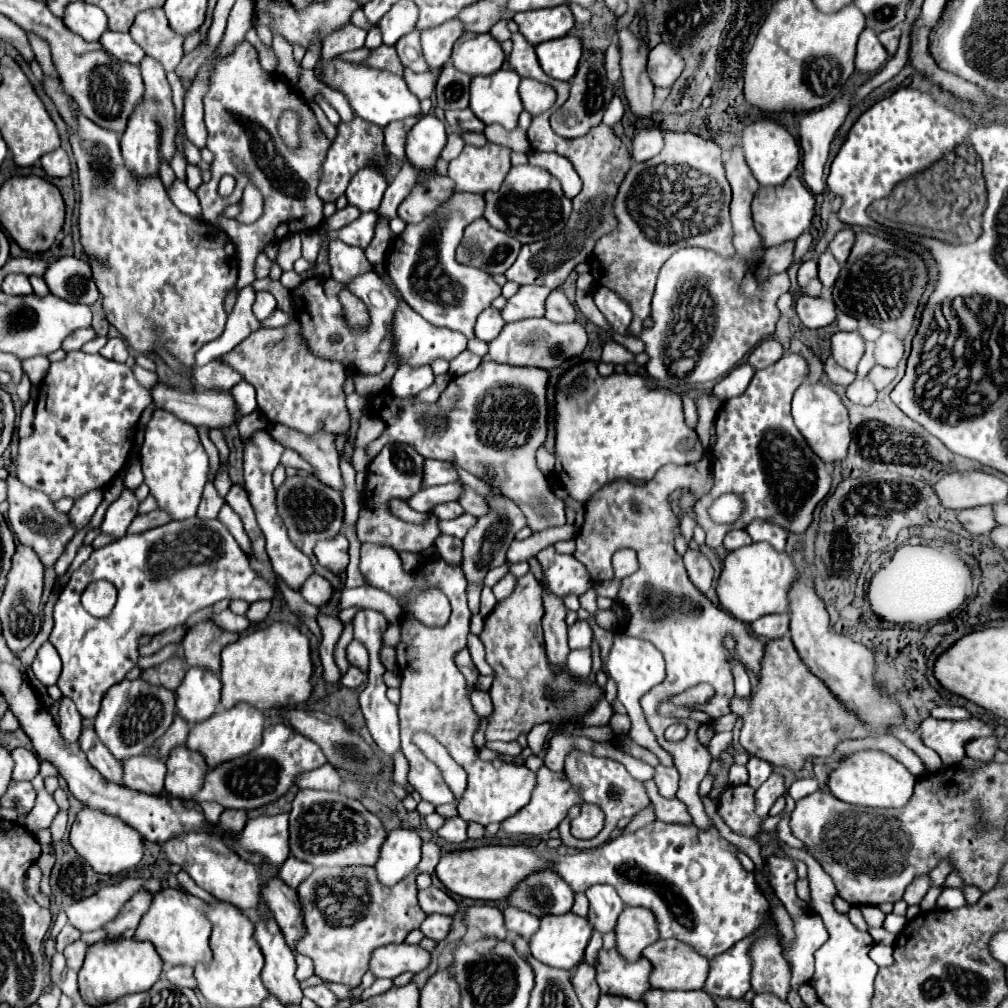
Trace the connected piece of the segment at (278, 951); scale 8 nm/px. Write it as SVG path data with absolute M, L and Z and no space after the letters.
M260 894L260 900L258 900L256 910L258 910L258 914L260 914L262 920L258 920L258 922L254 924L254 940L258 942L258 946L260 946L260 950L262 950L262 954L264 954L264 958L266 958L266 964L264 964L264 970L262 970L262 982L264 982L264 986L270 990L270 994L278 996L280 1002L284 1002L286 1006L290 1006L290 1004L300 1004L300 1000L302 1000L302 990L300 990L300 986L298 986L298 980L294 978L294 972L296 972L294 954L292 954L292 950L286 946L284 936L280 936L280 928L278 928L278 924L274 922L274 916L272 916L270 908L266 906L262 894Z

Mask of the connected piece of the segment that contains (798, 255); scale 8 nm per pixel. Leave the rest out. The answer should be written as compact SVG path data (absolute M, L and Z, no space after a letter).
M804 232L804 234L796 240L796 250L794 250L794 262L792 262L792 264L802 262L804 254L808 252L810 246L812 246L812 234L810 234L810 232Z

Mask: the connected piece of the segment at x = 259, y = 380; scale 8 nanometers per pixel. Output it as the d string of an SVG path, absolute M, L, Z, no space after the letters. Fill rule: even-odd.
M296 318L280 328L260 328L252 332L228 352L228 356L222 356L222 362L238 370L242 378L256 388L258 410L268 422L288 426L308 436L316 432L348 432L350 414L344 394L346 368L336 360L316 356L308 348L308 340Z

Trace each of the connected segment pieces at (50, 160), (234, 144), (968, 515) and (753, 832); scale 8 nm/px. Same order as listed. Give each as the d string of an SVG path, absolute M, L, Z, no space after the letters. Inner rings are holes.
M58 148L54 152L48 152L40 158L42 162L42 168L48 176L52 178L64 178L64 176L70 176L70 160L68 160L68 154Z
M242 42L230 58L224 58L214 66L212 86L204 98L204 122L208 128L208 150L214 154L214 162L210 166L212 180L202 184L196 194L202 204L204 222L228 232L236 246L240 272L236 288L228 292L225 300L226 311L230 314L238 292L256 280L256 258L258 254L264 254L270 242L296 234L296 230L314 230L322 224L324 202L316 194L316 186L320 176L320 160L324 160L330 140L320 132L312 108L294 92L294 88L278 74L260 68L258 52L248 42ZM288 108L302 114L304 140L300 150L294 154L288 154L288 148L280 142L276 128L280 112ZM224 174L236 178L236 190L228 198L218 196L218 182ZM246 184L254 184L264 196L264 214L248 226L224 216L228 206L238 204Z
M978 506L958 512L958 520L972 534L990 534L996 528L996 520L992 520L992 506Z
M748 784L740 786L730 786L718 806L718 814L724 818L724 822L742 836L756 838L760 834L760 824L758 816L754 814L754 788Z

